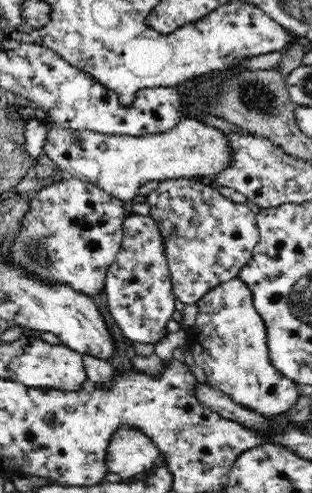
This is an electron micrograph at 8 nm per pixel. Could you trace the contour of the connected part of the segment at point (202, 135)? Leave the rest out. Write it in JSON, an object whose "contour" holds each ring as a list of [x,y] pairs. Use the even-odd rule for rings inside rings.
{"contour":[[[186,117],[170,132],[146,134],[144,136],[109,135],[89,130],[72,130],[54,125],[47,126],[46,140],[43,141],[43,153],[48,155],[51,162],[56,165],[67,177],[80,178],[92,183],[98,188],[120,197],[126,204],[125,212],[129,217],[134,206],[134,196],[138,195],[138,188],[146,182],[162,182],[172,179],[210,179],[218,176],[220,172],[234,164],[232,145],[227,140],[227,135],[206,123],[201,123],[195,118]]]}

